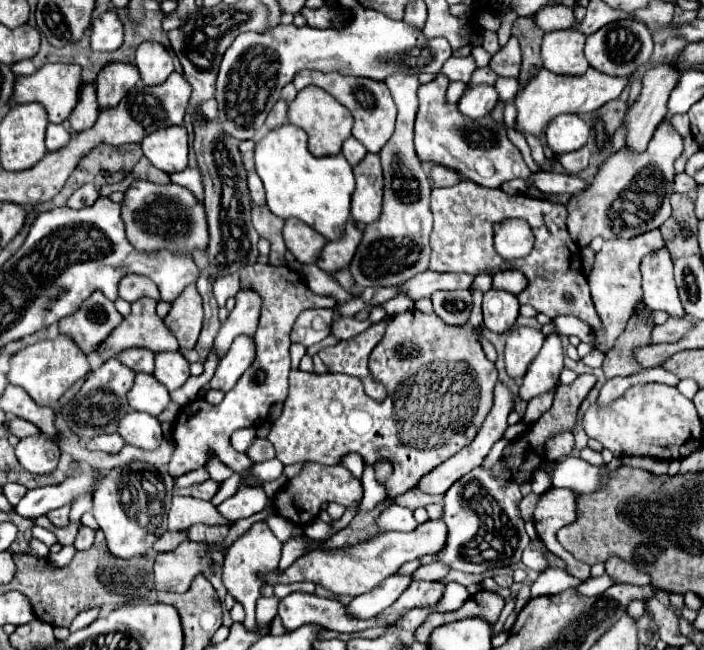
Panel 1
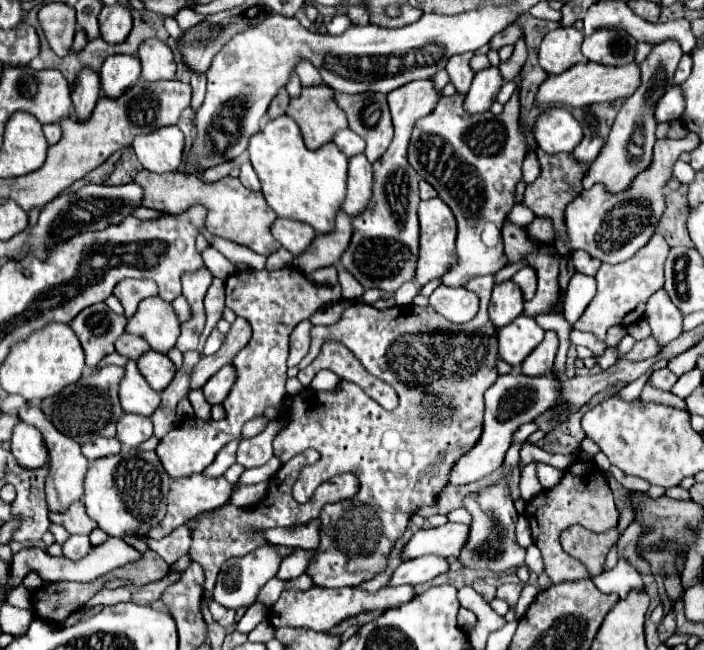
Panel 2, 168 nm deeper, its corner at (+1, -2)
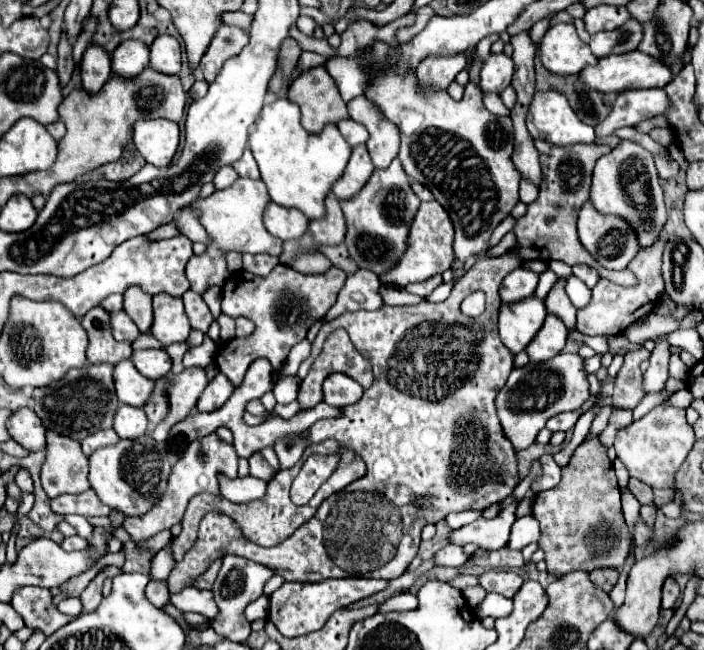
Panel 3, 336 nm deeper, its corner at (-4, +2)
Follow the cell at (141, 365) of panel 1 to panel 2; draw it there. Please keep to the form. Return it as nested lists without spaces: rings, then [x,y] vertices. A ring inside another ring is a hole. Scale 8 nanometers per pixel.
[[[123,333],[123,335],[117,339],[115,349],[117,349],[119,355],[127,357],[129,361],[137,361],[137,359],[139,359],[141,355],[145,355],[151,347],[149,347],[149,343],[145,343],[145,339]]]

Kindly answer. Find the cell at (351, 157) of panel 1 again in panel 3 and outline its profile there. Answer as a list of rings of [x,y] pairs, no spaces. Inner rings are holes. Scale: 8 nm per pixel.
[[[352,119],[340,121],[340,123],[338,123],[338,129],[340,129],[340,133],[344,135],[344,139],[346,139],[352,147],[368,141],[368,131],[366,131],[366,127],[360,125],[360,123],[356,123],[356,121],[352,121]]]

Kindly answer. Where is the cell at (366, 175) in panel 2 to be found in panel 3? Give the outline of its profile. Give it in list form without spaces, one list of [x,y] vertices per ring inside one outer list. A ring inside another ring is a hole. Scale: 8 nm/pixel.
[[[356,145],[352,149],[352,157],[348,161],[348,167],[344,169],[342,177],[334,183],[332,193],[338,199],[350,199],[350,197],[354,197],[366,185],[366,181],[370,179],[372,171],[374,171],[374,165],[370,161],[366,145]]]

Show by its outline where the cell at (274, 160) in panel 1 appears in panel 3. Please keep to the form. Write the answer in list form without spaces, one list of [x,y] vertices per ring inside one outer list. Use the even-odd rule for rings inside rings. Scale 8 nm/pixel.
[[[282,97],[264,105],[256,127],[250,133],[250,151],[274,203],[296,207],[308,219],[320,219],[326,213],[324,197],[330,193],[334,181],[344,173],[352,149],[332,123],[326,125],[318,135],[306,133],[306,129],[300,125],[298,105]]]

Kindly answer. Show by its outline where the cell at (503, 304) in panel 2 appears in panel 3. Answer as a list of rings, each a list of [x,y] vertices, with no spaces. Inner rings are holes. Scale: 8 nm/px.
[[[518,267],[502,281],[500,297],[506,303],[514,303],[514,301],[532,297],[536,291],[536,285],[538,285],[538,273],[534,273],[528,267]]]

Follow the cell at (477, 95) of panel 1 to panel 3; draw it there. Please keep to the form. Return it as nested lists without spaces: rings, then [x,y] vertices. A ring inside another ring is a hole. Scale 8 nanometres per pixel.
[[[490,53],[480,69],[480,89],[484,93],[502,93],[514,73],[514,63],[504,53]]]

